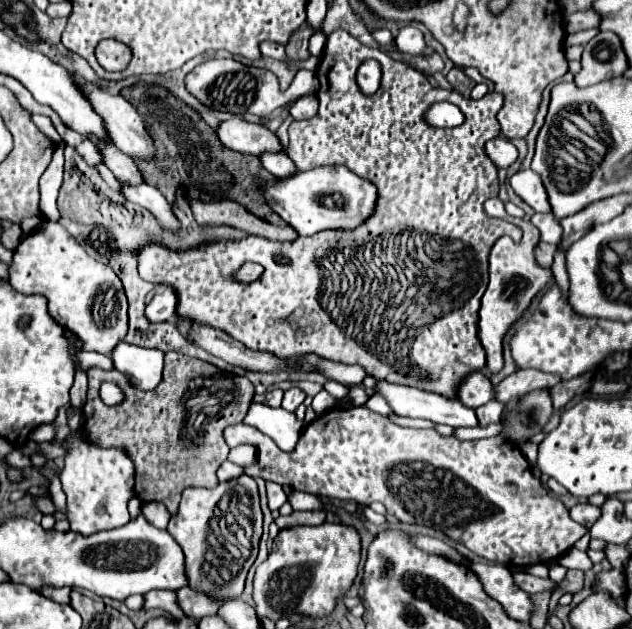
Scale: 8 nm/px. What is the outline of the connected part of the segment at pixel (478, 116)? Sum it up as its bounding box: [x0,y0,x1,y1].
[136,39,522,397]

